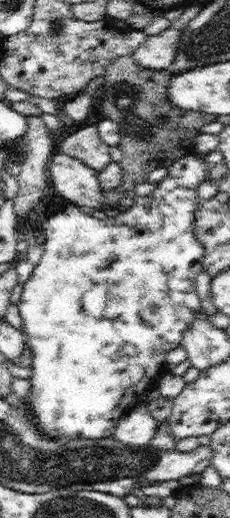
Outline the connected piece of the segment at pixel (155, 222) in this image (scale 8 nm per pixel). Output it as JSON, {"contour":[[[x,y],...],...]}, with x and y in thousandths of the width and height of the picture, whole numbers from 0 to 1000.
{"contour":[[[852,292],[809,295],[791,303],[774,303],[739,322],[730,334],[704,349],[678,353],[670,369],[652,376],[565,376],[574,380],[574,396],[557,403],[504,403],[487,407],[478,427],[426,427],[409,419],[391,419],[391,407],[330,400],[330,396],[296,396],[287,407],[270,407],[243,419],[217,419],[183,438],[183,454],[191,454],[191,473],[183,473],[183,500],[165,504],[165,512],[148,515],[148,523],[130,527],[122,542],[96,554],[96,569],[70,585],[87,616],[96,616],[96,647],[113,654],[113,670],[139,681],[139,705],[130,705],[130,759],[104,774],[104,790],[122,793],[157,836],[174,847],[191,851],[435,851],[435,847],[478,847],[504,813],[522,813],[522,805],[539,805],[557,793],[574,793],[609,774],[617,774],[617,759],[643,759],[661,747],[678,747],[678,732],[704,724],[713,716],[713,689],[739,674],[783,670],[791,662],[791,647],[800,635],[835,631],[835,624],[861,616],[861,604],[878,600],[878,577],[861,577],[861,566],[843,562],[852,546],[852,531],[878,523],[878,496],[887,496],[887,473],[870,465],[852,465],[843,454],[843,407],[870,392],[870,380],[852,376],[852,365],[870,353],[913,349],[904,342],[904,326],[913,315],[904,307],[878,307]]]}

